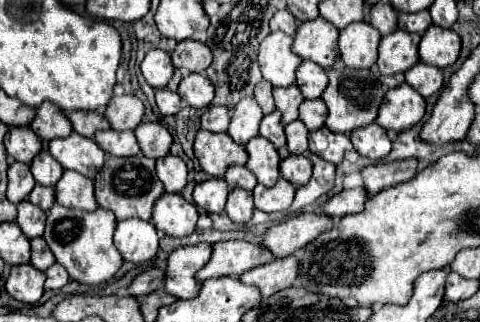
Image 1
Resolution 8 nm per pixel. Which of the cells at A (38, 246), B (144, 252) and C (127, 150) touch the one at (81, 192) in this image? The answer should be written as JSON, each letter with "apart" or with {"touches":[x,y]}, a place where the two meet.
{"A":"apart","B":"apart","C":"apart"}

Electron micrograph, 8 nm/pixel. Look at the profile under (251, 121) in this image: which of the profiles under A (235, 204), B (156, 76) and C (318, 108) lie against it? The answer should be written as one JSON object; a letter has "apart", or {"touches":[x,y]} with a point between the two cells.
{"A":"apart","B":"apart","C":"apart"}

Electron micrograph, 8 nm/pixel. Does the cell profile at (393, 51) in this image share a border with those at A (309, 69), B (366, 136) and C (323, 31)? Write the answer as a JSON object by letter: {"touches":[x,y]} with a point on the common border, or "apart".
{"A":"apart","B":"apart","C":"apart"}

